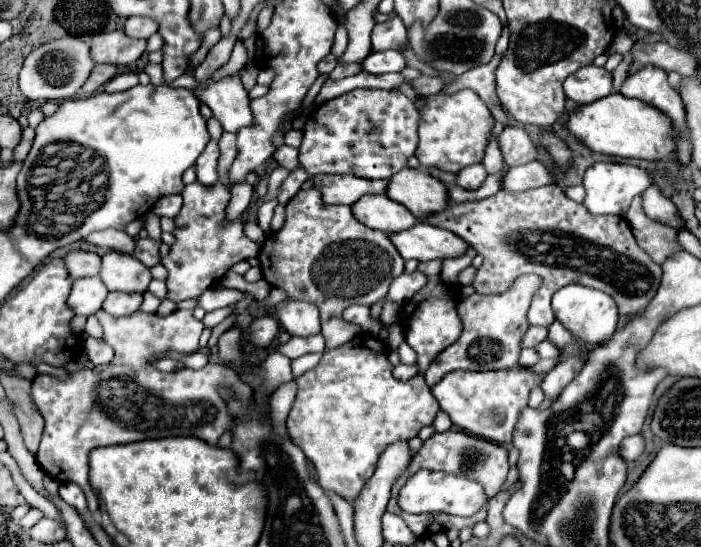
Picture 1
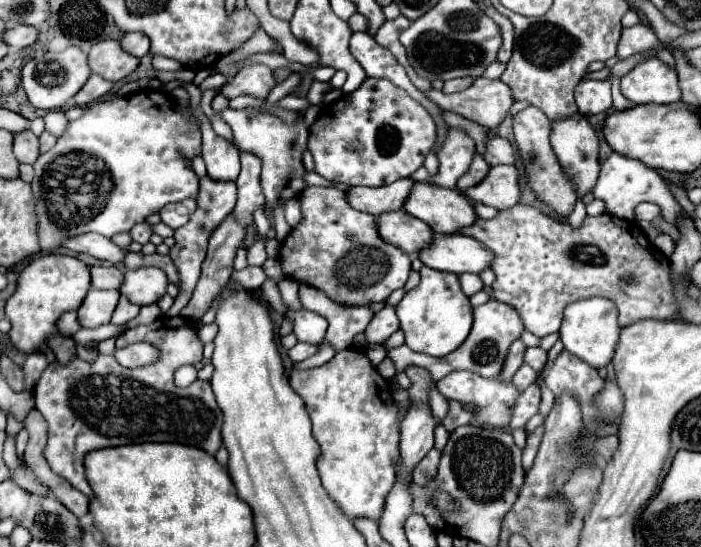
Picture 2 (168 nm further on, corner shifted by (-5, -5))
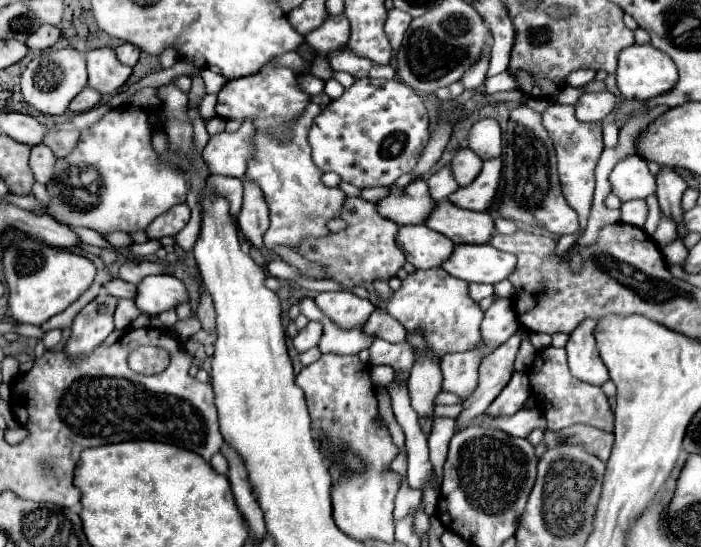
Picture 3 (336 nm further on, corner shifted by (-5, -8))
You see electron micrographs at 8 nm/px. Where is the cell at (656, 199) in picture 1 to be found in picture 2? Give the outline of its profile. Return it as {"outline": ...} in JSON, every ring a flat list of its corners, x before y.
{"outline":[[639,203,635,207,635,221,653,221,659,215,659,207,651,203]]}

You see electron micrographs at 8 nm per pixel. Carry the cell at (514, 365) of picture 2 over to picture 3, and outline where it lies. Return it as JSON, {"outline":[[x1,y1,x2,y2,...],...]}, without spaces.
{"outline":[[515,332,505,344,501,344,493,354,489,354,481,366,479,366,479,386,477,390,463,402,463,412,457,418,457,428,469,426,471,420,485,412,491,406,491,400,499,396,503,390,503,384,511,380,513,372,513,362,517,358,521,344,519,332]]}

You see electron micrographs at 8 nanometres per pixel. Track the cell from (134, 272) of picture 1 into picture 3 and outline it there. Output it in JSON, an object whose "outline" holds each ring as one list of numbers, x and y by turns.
{"outline":[[171,274,145,276,137,284,135,304,143,314,155,316,159,312,175,308,179,302,187,300,187,288,181,280]]}

